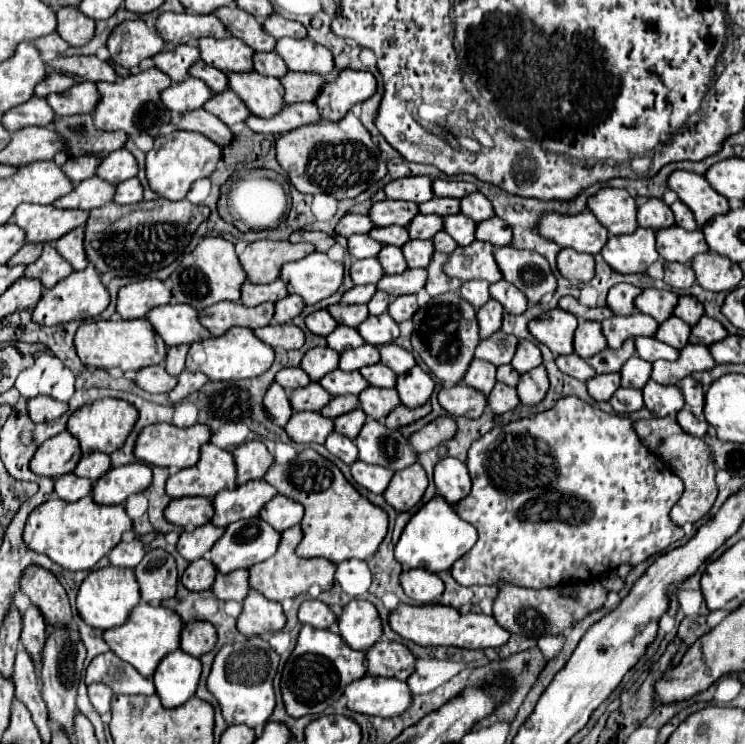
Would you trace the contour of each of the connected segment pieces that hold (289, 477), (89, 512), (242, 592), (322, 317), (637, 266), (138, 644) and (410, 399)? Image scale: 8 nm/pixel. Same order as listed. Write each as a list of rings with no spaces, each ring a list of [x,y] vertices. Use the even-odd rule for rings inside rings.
[[[311,448],[301,450],[293,462],[271,464],[263,480],[305,508],[301,522],[303,540],[295,550],[301,558],[327,558],[333,564],[349,558],[365,560],[377,552],[387,536],[387,512],[361,496],[333,462]]]
[[[85,496],[77,502],[51,498],[29,514],[23,540],[27,548],[49,556],[65,570],[91,570],[103,556],[107,556],[111,548],[121,542],[123,532],[131,530],[131,524],[133,522],[121,504],[101,506],[95,504],[91,496]]]
[[[235,570],[229,574],[217,574],[211,592],[219,600],[235,600],[243,602],[243,598],[249,594],[249,582],[247,582],[249,572],[247,570]]]
[[[317,310],[317,312],[309,314],[305,318],[305,324],[317,336],[329,336],[329,332],[333,332],[337,328],[337,322],[333,320],[333,316],[327,310]]]
[[[637,228],[629,236],[611,236],[601,250],[605,262],[621,274],[645,272],[659,260],[655,250],[655,232],[649,228]]]
[[[141,602],[133,608],[133,614],[129,614],[129,620],[125,620],[125,624],[105,630],[103,640],[123,662],[129,662],[141,676],[151,678],[159,660],[165,654],[179,648],[181,628],[183,628],[183,622],[173,610],[165,606],[151,606],[147,602]]]
[[[419,366],[411,368],[405,376],[397,378],[397,392],[407,408],[417,408],[423,406],[435,390],[435,380],[423,372]]]

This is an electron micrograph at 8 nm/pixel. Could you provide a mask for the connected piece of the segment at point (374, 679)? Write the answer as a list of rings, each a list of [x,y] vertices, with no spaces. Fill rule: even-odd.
[[[363,676],[351,682],[343,696],[347,698],[347,708],[365,716],[399,716],[411,704],[411,692],[405,682],[389,680],[381,676]]]

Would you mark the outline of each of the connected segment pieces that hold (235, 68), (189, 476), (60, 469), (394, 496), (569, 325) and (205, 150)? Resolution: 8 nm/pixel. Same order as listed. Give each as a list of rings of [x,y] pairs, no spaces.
[[[235,36],[217,40],[217,38],[201,38],[201,60],[221,72],[251,72],[253,70],[253,54],[255,50],[249,48]]]
[[[207,442],[201,446],[201,458],[195,466],[179,470],[175,476],[167,480],[167,496],[205,496],[213,498],[221,490],[231,490],[237,486],[235,482],[235,462],[231,452],[217,448]]]
[[[61,432],[45,440],[37,448],[35,456],[31,458],[31,472],[39,476],[59,478],[63,474],[73,472],[79,458],[81,458],[79,442],[69,432]]]
[[[413,464],[405,468],[405,472],[395,472],[389,488],[385,490],[385,500],[397,512],[409,512],[425,494],[427,490],[427,474],[421,464]]]
[[[561,308],[543,314],[537,320],[529,322],[529,332],[545,344],[553,354],[571,354],[573,352],[573,334],[577,328],[577,318]]]
[[[175,130],[171,134],[155,138],[155,146],[151,152],[147,152],[147,180],[149,186],[163,198],[167,200],[183,200],[187,192],[191,190],[191,184],[201,178],[209,178],[217,162],[221,160],[221,146],[211,142],[207,136],[197,134],[197,132],[185,132],[185,130]]]

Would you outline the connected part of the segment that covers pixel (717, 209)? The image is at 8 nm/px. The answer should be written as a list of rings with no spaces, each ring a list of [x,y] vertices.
[[[675,170],[669,176],[669,188],[677,192],[677,196],[691,208],[695,214],[695,220],[699,224],[699,230],[717,214],[729,212],[729,202],[725,196],[719,196],[713,192],[705,176],[699,176],[695,172]]]

